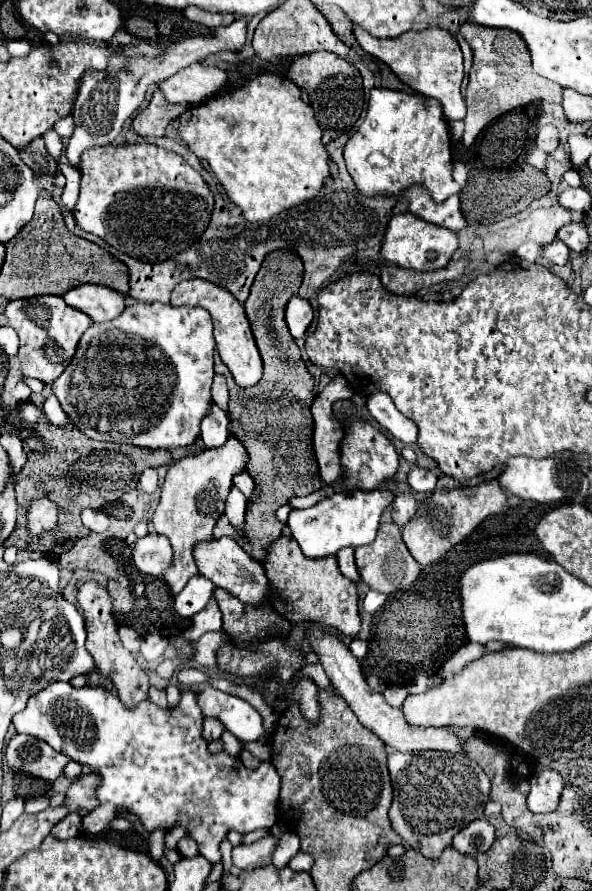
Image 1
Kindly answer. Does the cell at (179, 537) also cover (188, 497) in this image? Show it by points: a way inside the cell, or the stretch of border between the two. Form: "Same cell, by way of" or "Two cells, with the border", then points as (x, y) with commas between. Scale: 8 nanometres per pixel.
Same cell, by way of (185, 517)

